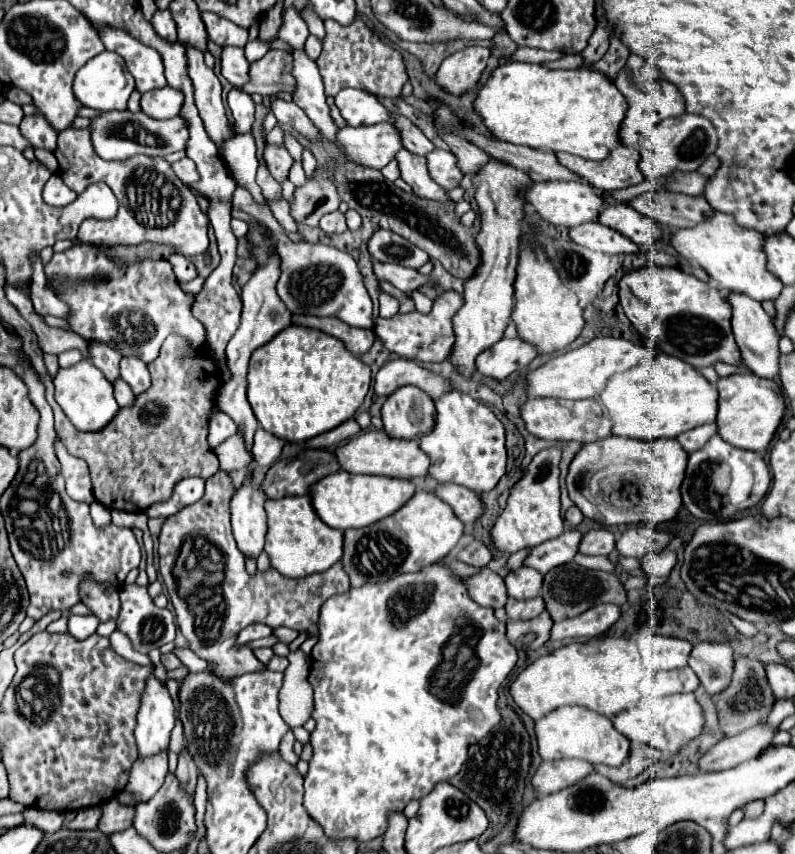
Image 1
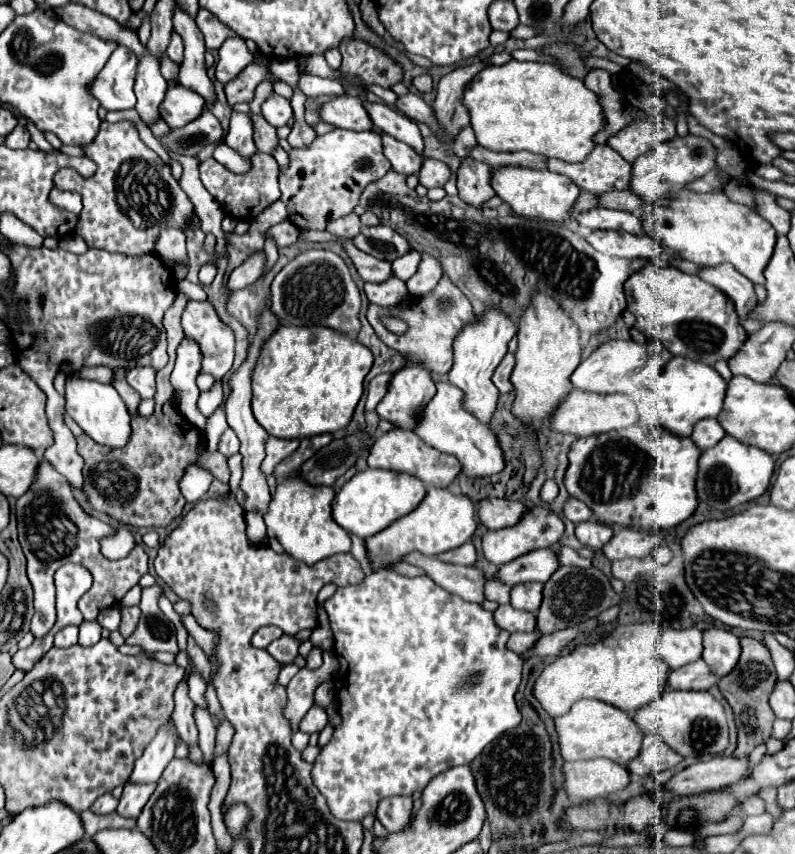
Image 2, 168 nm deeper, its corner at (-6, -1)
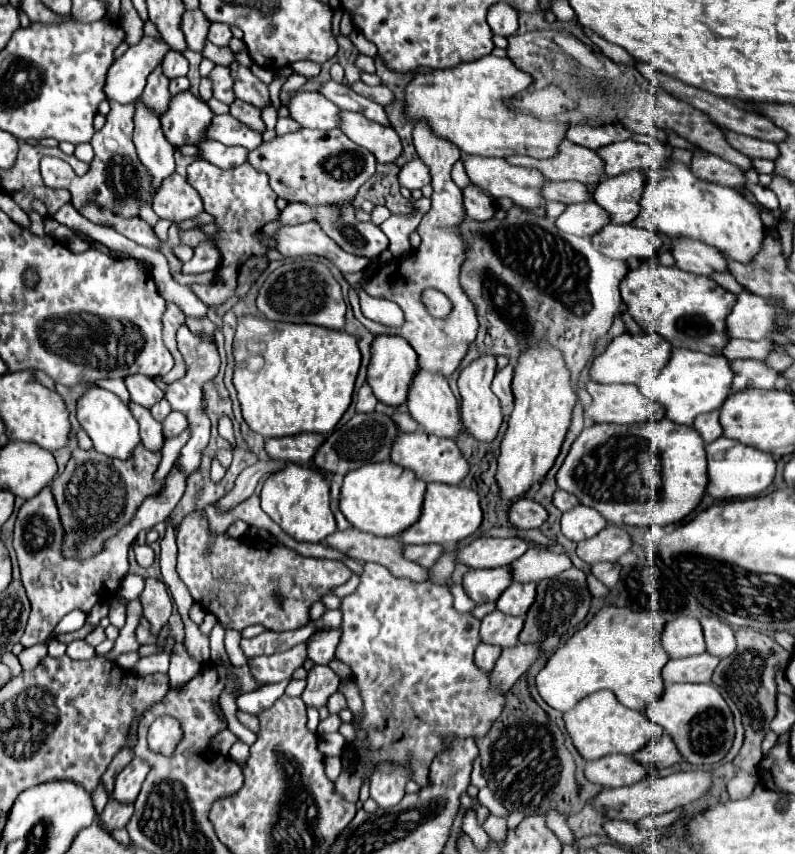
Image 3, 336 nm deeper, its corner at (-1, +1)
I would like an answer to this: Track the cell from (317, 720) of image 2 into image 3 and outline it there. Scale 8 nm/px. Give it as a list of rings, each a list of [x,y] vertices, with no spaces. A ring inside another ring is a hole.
[[[313,665],[307,677],[309,677],[309,685],[303,691],[303,701],[307,707],[321,709],[331,697],[331,693],[339,689],[341,679],[335,677],[335,673],[327,665]]]

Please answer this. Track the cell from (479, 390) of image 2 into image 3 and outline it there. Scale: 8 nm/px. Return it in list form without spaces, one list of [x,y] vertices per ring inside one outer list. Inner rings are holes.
[[[479,355],[465,369],[461,369],[459,379],[457,379],[459,393],[461,393],[461,419],[463,419],[463,425],[479,441],[493,441],[499,427],[501,427],[501,421],[503,421],[499,399],[491,391],[491,381],[493,381],[495,371],[497,371],[495,355]]]

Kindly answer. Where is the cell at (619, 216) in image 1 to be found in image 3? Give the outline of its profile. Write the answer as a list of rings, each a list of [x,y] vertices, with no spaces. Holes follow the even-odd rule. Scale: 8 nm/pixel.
[[[575,203],[567,205],[567,209],[557,219],[557,227],[565,233],[573,233],[579,237],[591,237],[601,231],[609,223],[607,211],[603,211],[597,203]]]

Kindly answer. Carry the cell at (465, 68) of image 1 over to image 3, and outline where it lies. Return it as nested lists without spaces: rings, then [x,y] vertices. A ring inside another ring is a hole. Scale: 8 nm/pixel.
[[[427,123],[415,125],[413,143],[415,143],[419,159],[431,169],[431,177],[433,177],[431,211],[427,211],[427,215],[423,217],[421,227],[419,227],[423,241],[415,253],[411,253],[407,257],[399,257],[399,259],[391,261],[389,265],[385,265],[383,269],[379,269],[379,273],[375,273],[365,287],[367,295],[371,295],[371,297],[395,301],[405,313],[405,325],[399,329],[393,329],[393,327],[379,325],[371,319],[365,319],[361,313],[361,307],[359,307],[359,295],[353,289],[349,291],[349,301],[351,301],[355,317],[373,335],[399,335],[399,337],[407,339],[411,343],[411,347],[417,351],[419,365],[423,369],[427,369],[431,373],[441,373],[447,377],[457,369],[457,365],[465,357],[469,343],[477,337],[477,327],[479,327],[473,303],[467,299],[467,295],[463,293],[459,279],[457,279],[461,263],[465,259],[465,249],[467,249],[463,239],[459,237],[459,231],[457,231],[459,221],[465,217],[465,209],[463,209],[461,189],[455,187],[455,181],[451,179],[451,167],[461,157],[461,151],[459,151],[459,147],[455,147],[455,143],[447,143],[447,139],[439,139],[437,135],[431,135],[431,127],[427,127]],[[427,287],[435,287],[451,299],[453,311],[449,313],[447,319],[435,319],[425,311],[425,307],[421,303],[421,291]]]

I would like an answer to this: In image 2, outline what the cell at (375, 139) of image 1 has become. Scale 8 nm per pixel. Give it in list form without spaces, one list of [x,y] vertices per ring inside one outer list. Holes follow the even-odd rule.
[[[334,129],[318,135],[308,147],[290,149],[288,169],[278,173],[282,203],[288,209],[288,221],[300,229],[324,231],[330,221],[336,221],[354,211],[364,187],[390,169],[380,147],[380,135],[372,131]]]

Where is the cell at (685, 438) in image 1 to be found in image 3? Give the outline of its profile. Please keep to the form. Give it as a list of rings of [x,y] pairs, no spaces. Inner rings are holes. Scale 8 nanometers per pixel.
[[[717,411],[703,413],[703,415],[695,417],[693,427],[699,431],[699,435],[703,437],[705,443],[711,443],[711,441],[715,441],[717,437],[723,435],[723,429],[721,429],[721,425],[719,425],[719,413],[717,413]]]

